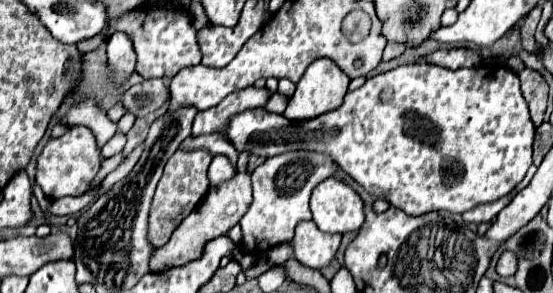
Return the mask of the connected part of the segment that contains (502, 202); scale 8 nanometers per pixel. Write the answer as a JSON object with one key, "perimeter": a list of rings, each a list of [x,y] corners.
{"perimeter":[[[521,185],[511,193],[511,195],[505,195],[493,203],[485,203],[485,205],[477,205],[477,209],[469,209],[469,213],[463,213],[463,221],[465,223],[483,223],[483,221],[493,221],[499,211],[509,205],[509,201],[515,197],[515,193],[521,189]]]}

